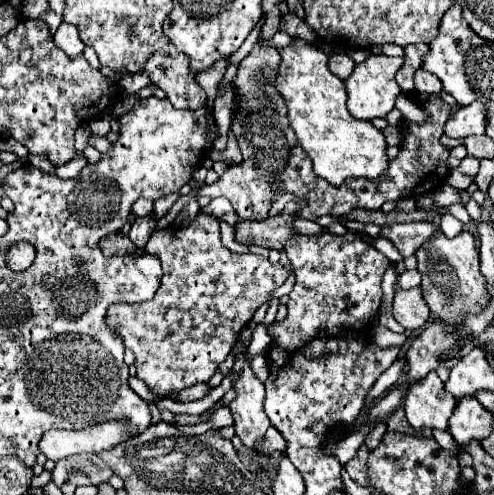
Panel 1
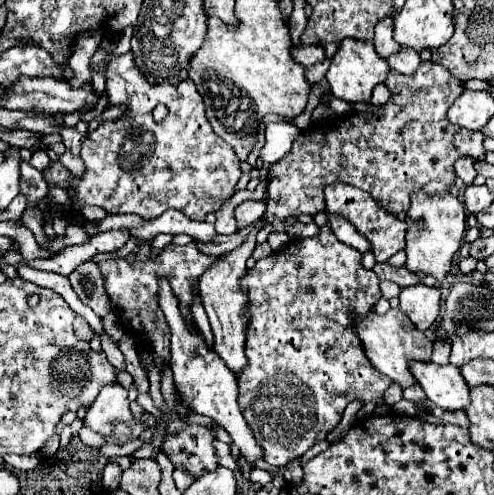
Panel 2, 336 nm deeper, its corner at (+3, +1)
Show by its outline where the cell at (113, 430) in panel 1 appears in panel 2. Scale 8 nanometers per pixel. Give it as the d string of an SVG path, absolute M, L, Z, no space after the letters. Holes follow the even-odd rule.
M108 384L88 408L84 424L96 432L110 436L116 422L132 422L128 408L128 390L122 384Z

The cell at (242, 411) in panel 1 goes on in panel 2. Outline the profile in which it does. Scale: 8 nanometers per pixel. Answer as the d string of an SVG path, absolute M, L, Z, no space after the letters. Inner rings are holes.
M260 222L254 224L252 232L246 236L246 240L232 252L218 256L220 262L216 262L216 266L210 266L202 276L200 276L200 298L202 298L202 306L208 314L210 326L212 326L212 334L214 334L214 350L218 352L218 356L226 362L226 366L238 376L240 370L246 366L246 354L244 354L244 342L246 342L246 326L248 326L248 312L246 312L246 302L248 296L246 292L240 288L240 278L246 274L246 260L252 256L252 250L256 246L256 234L260 230Z

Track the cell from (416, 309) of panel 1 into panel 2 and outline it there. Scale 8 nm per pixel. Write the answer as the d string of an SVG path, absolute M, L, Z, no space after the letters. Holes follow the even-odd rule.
M426 284L402 288L400 310L404 310L418 330L428 330L440 316L440 290Z

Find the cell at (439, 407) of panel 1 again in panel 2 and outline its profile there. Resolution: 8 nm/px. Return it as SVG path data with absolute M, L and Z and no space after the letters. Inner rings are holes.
M390 308L386 314L376 314L376 312L368 312L366 316L352 314L352 322L354 322L352 328L356 330L356 336L364 346L364 354L372 362L372 366L382 374L386 374L388 378L392 378L394 382L398 382L402 388L412 386L416 380L410 374L408 362L410 360L428 362L432 354L432 342L424 336L424 332L416 330L410 318L398 308Z

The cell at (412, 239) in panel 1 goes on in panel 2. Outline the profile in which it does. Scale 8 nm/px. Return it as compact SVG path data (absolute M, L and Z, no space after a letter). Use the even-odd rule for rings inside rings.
M330 184L326 186L326 206L330 212L340 212L348 222L354 224L354 228L370 242L372 252L376 256L376 262L384 264L392 254L404 250L404 234L406 234L406 222L398 220L388 210L382 210L382 206L364 190L348 186L348 184Z

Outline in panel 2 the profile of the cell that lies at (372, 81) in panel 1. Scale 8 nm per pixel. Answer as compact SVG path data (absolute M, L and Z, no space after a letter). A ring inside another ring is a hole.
M344 38L336 50L336 54L330 60L330 68L326 74L326 80L330 82L332 94L336 98L342 98L346 102L368 102L372 96L372 88L376 84L382 84L390 72L390 66L384 58L380 58L374 50L372 42Z

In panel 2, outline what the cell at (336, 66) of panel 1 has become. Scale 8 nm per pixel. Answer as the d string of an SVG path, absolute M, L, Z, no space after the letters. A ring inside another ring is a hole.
M292 44L292 58L294 58L294 62L298 62L300 66L308 68L308 66L312 66L312 64L316 64L316 62L322 62L322 60L326 58L326 54L324 54L324 48L318 46L318 44L312 44L312 46L304 46L304 44L294 46L294 44Z

